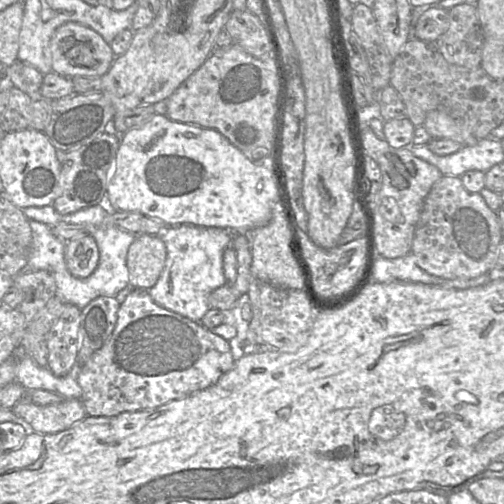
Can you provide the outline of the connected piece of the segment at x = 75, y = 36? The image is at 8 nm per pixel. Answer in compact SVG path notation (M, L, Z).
M66 22L55 30L50 40L50 55L52 71L66 77L101 77L116 57L99 33L77 22Z

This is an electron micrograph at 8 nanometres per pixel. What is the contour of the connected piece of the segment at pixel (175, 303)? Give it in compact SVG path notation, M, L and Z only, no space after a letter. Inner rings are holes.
M176 225L166 226L155 235L164 242L167 256L156 284L147 289L149 295L158 305L194 322L201 322L210 309L210 293L227 284L223 271L223 254L231 245L232 232L215 227Z

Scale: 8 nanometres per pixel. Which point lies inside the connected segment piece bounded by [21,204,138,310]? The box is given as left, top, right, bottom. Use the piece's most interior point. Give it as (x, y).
(110, 278)

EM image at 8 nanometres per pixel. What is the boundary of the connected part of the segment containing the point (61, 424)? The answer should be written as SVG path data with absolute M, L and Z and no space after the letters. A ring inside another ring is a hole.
M22 399L11 410L29 423L37 433L63 431L87 416L81 399L65 399L60 403L45 406Z

